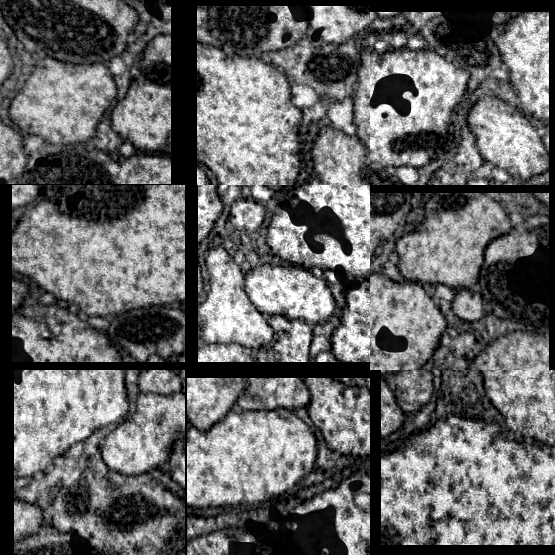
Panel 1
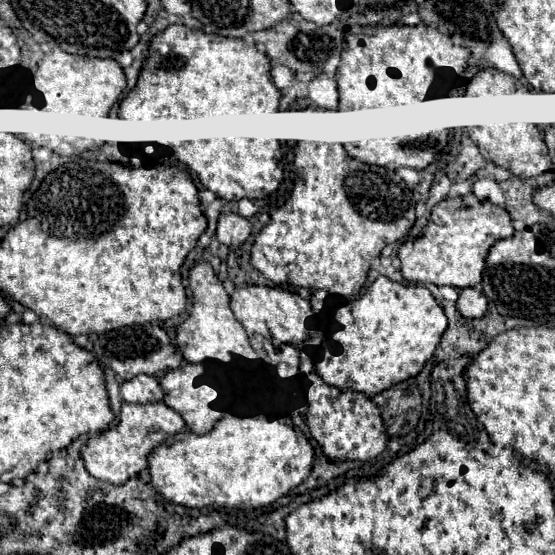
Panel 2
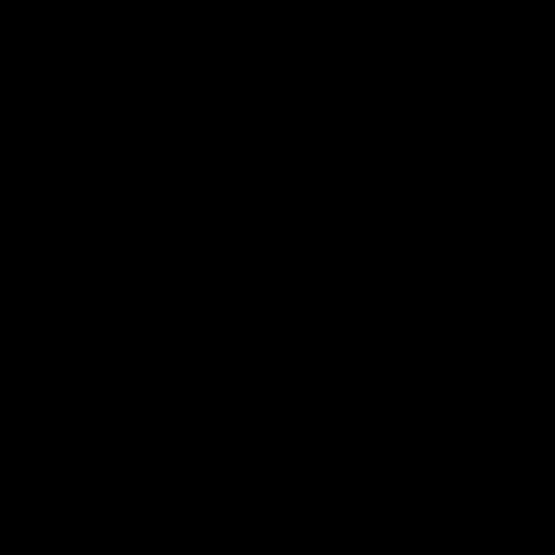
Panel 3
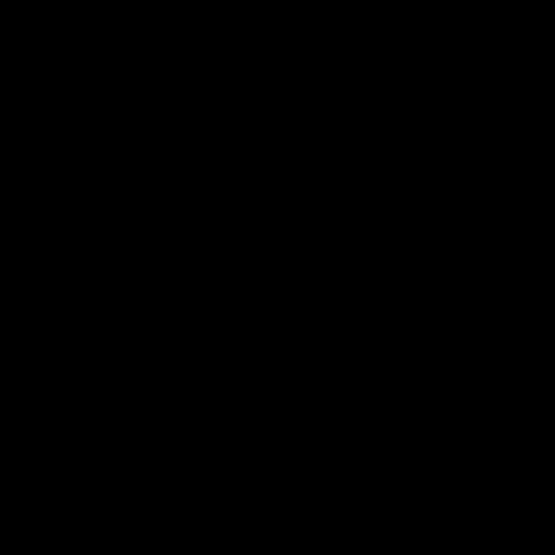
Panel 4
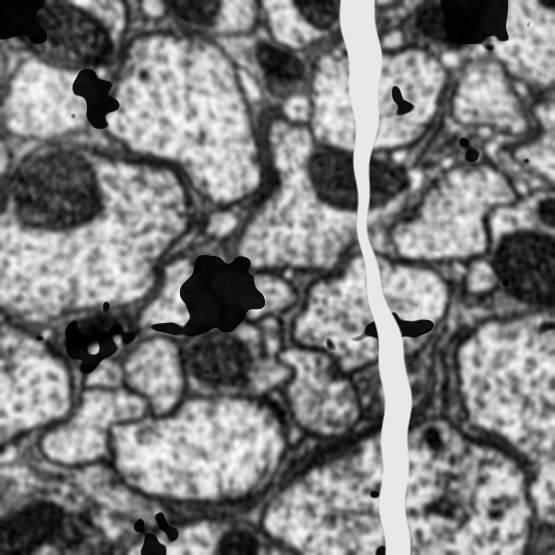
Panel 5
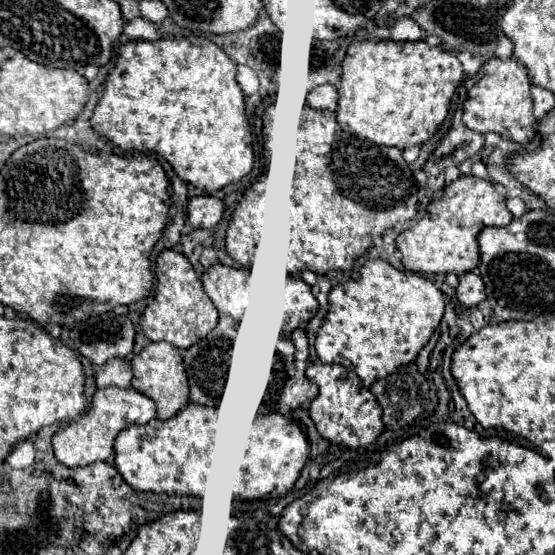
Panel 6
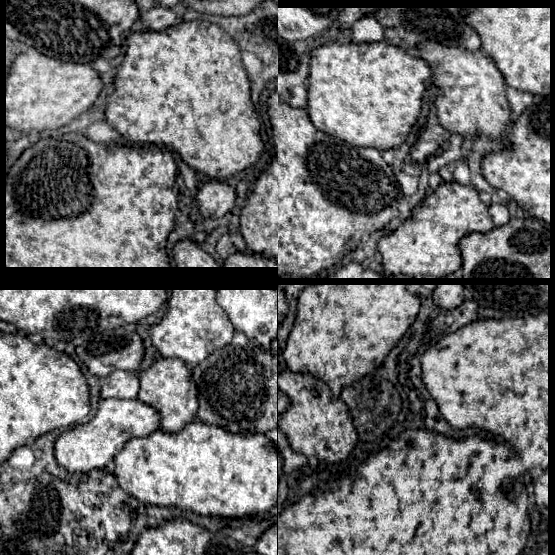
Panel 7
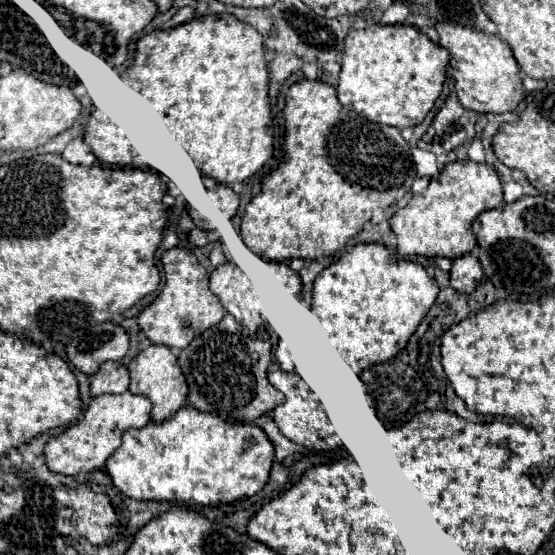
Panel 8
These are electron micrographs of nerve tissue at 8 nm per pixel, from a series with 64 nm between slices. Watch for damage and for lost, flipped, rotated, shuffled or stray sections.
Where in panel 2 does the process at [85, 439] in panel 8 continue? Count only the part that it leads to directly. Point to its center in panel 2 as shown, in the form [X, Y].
[122, 452]

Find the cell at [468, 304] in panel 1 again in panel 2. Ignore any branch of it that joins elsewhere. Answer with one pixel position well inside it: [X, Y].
[473, 304]

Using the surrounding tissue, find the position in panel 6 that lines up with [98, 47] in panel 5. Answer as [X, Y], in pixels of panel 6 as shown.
[92, 48]

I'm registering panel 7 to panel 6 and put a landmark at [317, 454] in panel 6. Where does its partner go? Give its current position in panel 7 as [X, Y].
[295, 470]

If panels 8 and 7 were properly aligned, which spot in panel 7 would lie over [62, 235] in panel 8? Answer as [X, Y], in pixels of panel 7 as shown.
[86, 215]

